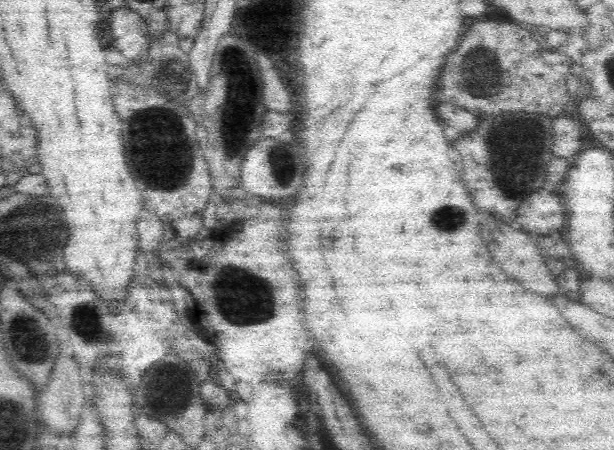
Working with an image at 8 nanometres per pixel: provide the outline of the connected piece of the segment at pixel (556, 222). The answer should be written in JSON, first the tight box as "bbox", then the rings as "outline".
{"bbox":[513,190,565,236],"outline":[[[537,190],[517,208],[517,218],[514,218],[513,224],[521,231],[541,236],[559,233],[565,224],[563,206],[553,192]]]}

